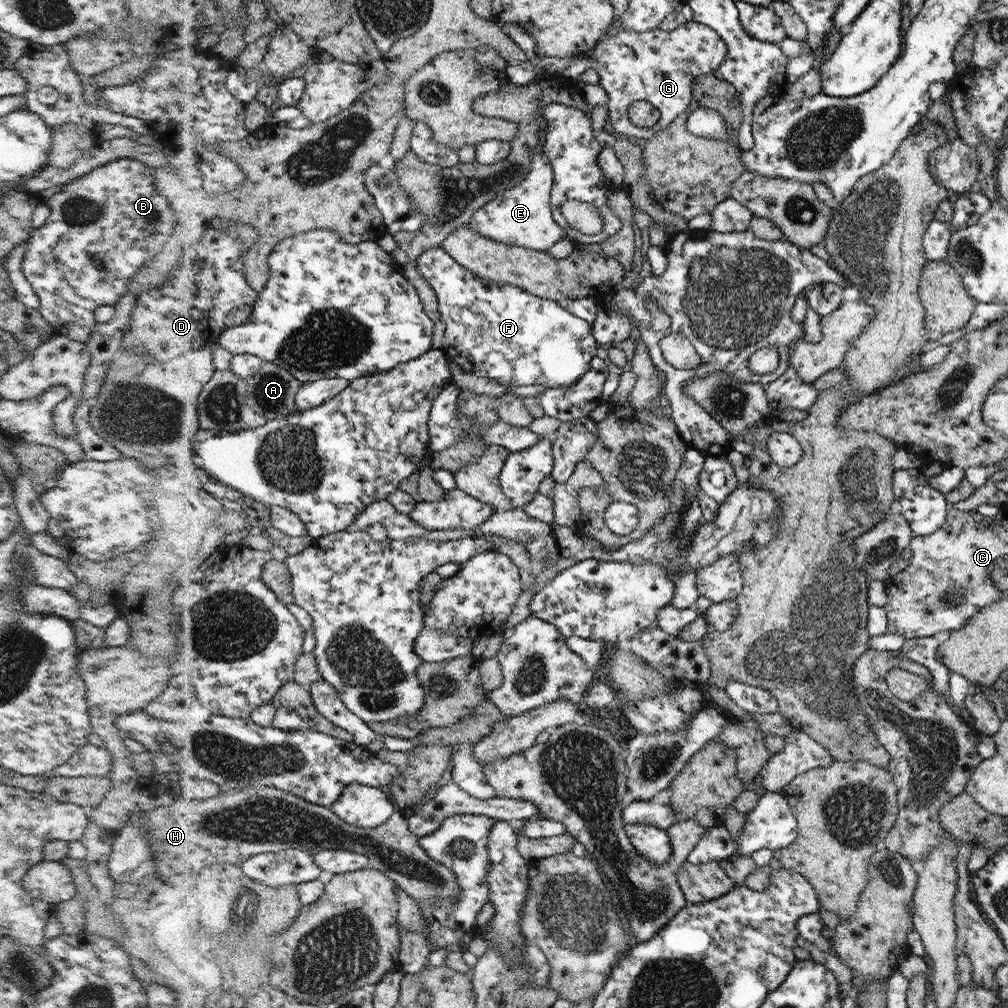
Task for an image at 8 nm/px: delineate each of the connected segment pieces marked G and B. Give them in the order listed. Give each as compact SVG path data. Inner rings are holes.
M693 21L682 24L672 32L662 32L658 27L642 33L616 29L614 34L610 34L606 38L602 37L599 42L597 47L584 53L593 56L593 69L598 73L599 84L610 98L607 109L612 128L622 138L631 137L638 140L640 138L644 138L644 140L654 138L654 135L670 126L674 119L682 116L682 113L686 112L692 103L692 85L695 78L698 75L708 75L714 72L728 56L728 44L722 41L722 37L710 26ZM638 100L652 103L660 112L659 119L654 126L638 129L629 119L630 104Z
M119 158L94 168L88 174L79 177L74 176L72 180L64 184L64 187L58 193L55 193L46 201L51 210L50 216L42 227L33 229L30 238L26 240L26 253L22 263L22 272L38 295L39 307L37 311L48 324L52 325L56 335L62 335L81 343L88 342L91 336L95 335L93 328L98 323L93 313L94 309L97 306L102 306L102 304L115 306L118 299L128 290L128 284L132 281L133 276L143 272L146 260L158 253L162 249L162 245L166 243L166 236L172 234L172 230L176 226L174 208L170 208L170 202L166 200L166 192L160 186L156 186L154 180L156 172L157 170L154 167L148 166L145 162L133 158Z

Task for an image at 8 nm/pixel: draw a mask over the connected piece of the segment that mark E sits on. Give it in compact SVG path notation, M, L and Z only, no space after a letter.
M537 151L533 154L533 166L527 179L486 203L469 220L468 226L490 241L530 248L530 250L548 251L567 237L565 229L553 219L553 179L552 161L542 151Z

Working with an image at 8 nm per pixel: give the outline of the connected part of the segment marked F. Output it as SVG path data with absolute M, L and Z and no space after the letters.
M442 245L436 246L436 248L430 248L430 250L424 252L424 254L419 258L418 266L420 267L422 274L425 274L426 280L430 282L431 287L434 289L435 295L437 296L439 313L441 314L441 319L445 324L445 333L444 338L442 339L441 349L444 351L447 358L452 362L456 362L456 364L460 366L466 374L480 378L489 378L490 380L499 382L504 386L526 386L539 384L547 386L547 388L566 389L590 370L590 360L596 356L596 346L600 346L594 342L595 336L592 336L593 330L590 330L590 323L582 317L571 313L569 309L559 305L557 301L538 297L533 293L529 293L526 289L520 288L518 285L490 284L482 277L470 272L469 269L467 269L465 265L462 265L451 253L446 252L446 250L442 248Z

